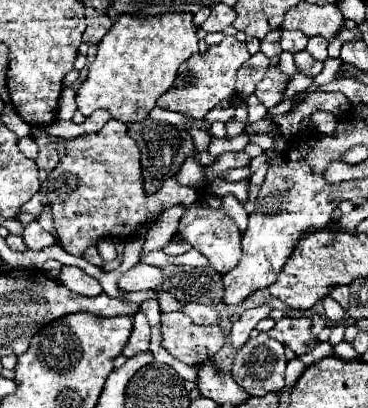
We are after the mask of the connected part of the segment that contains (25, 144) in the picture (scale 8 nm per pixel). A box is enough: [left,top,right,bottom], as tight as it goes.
[17,136,39,158]

